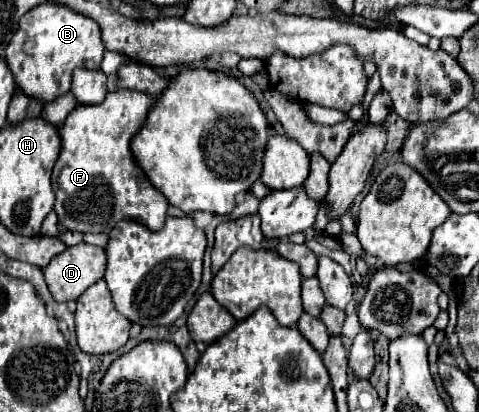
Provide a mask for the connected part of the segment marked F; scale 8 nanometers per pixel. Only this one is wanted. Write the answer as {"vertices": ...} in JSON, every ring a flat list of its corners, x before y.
{"vertices":[[117,90,109,92,103,104,99,106,85,106,79,104,73,108,73,112,67,116,61,132,61,154,53,168,53,192,57,196,55,200,55,212,59,216,59,222,67,230,77,230,81,234,95,234,95,232,109,232,119,220,131,218,141,224,145,224,149,230,161,230,165,226,167,208,169,202,165,196,151,184,145,184,137,178,139,166,131,154,131,138,141,130,145,124,149,110,153,108,155,98,143,92,133,90]]}

